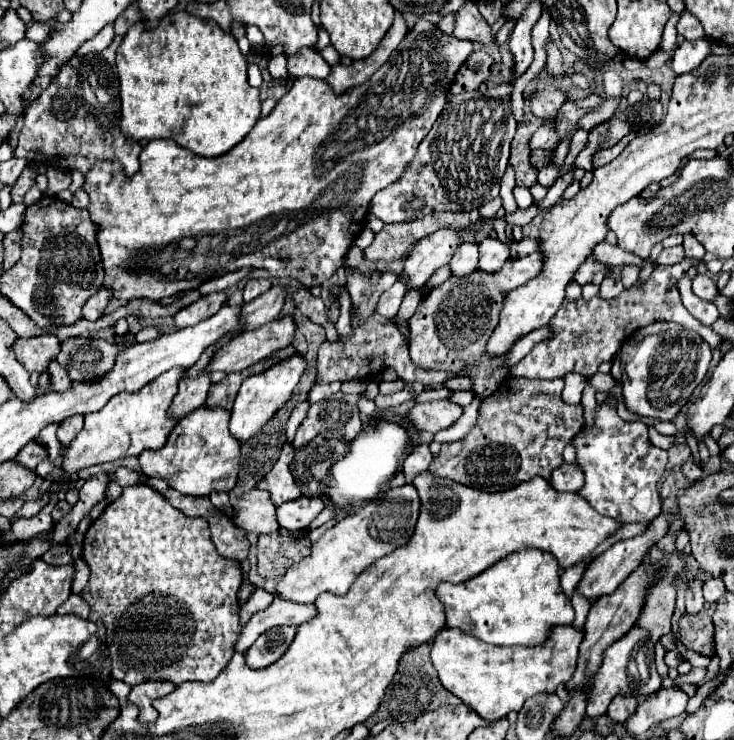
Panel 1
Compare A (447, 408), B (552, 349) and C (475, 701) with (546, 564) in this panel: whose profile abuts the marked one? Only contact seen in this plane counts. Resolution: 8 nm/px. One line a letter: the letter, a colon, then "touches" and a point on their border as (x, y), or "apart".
A: apart
B: apart
C: touches (506, 645)

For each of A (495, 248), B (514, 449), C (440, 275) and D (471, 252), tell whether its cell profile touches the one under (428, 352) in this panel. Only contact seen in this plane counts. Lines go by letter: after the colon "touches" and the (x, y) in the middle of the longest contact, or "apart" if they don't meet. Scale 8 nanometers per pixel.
A: touches (496, 270)
B: touches (496, 388)
C: touches (441, 283)
D: touches (466, 276)

